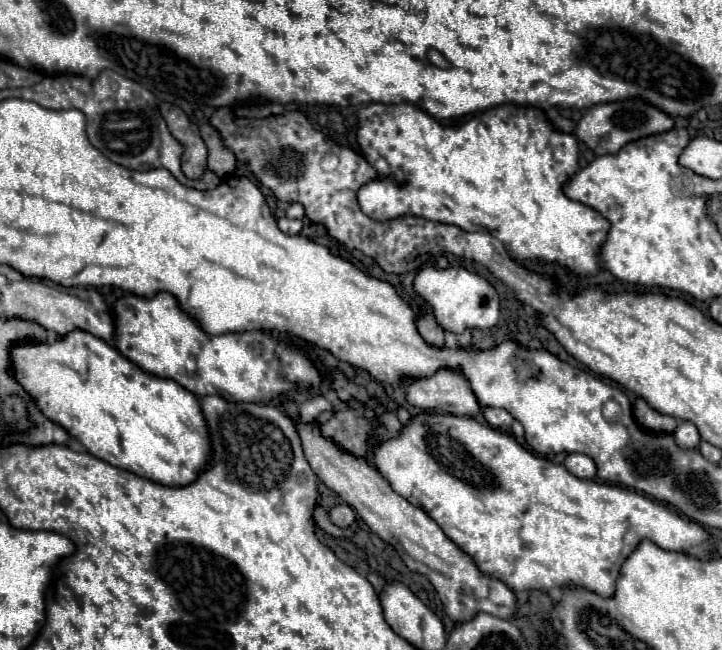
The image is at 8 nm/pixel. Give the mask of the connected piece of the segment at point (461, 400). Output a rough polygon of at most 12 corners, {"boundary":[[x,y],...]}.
{"boundary":[[453,370],[413,380],[405,398],[419,410],[477,416],[467,380]]}

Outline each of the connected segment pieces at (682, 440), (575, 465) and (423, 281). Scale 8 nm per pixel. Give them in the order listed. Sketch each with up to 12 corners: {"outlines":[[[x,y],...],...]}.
{"outlines":[[[679,422],[673,436],[679,448],[697,448],[701,436],[691,422]],[[569,454],[563,464],[573,476],[595,478],[585,454]],[[461,266],[421,268],[413,288],[445,332],[493,328],[499,294]]]}

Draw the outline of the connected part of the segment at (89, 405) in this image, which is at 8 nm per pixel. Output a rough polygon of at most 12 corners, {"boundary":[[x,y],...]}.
{"boundary":[[73,330],[13,376],[95,458],[189,486],[197,396]]}

